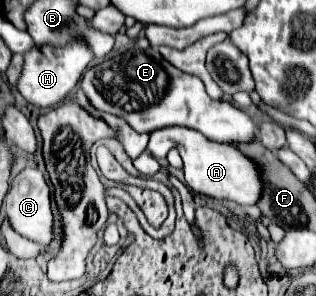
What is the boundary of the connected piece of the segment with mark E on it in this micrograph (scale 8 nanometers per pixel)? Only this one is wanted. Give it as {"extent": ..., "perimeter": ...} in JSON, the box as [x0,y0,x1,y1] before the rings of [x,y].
{"extent":[80,48,258,142],"perimeter":[[[132,48],[88,68],[84,80],[80,80],[80,88],[94,108],[124,118],[136,132],[152,132],[164,126],[186,126],[202,132],[214,142],[242,142],[252,140],[258,130],[248,114],[226,100],[212,100],[196,76],[180,72],[154,48],[140,52],[138,48]]]}

